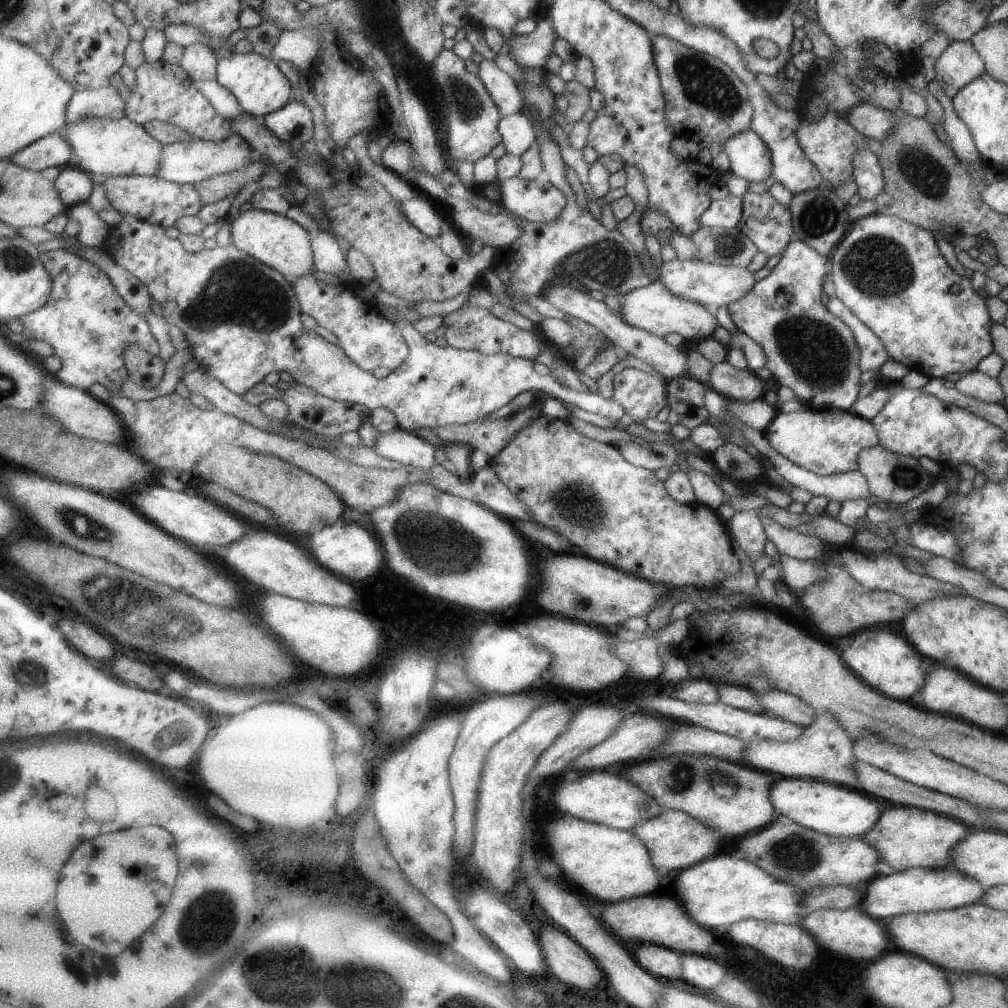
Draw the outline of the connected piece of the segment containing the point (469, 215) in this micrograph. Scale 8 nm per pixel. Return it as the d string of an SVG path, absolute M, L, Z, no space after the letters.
M472 207L462 211L452 211L452 214L455 226L467 238L481 241L484 246L489 245L494 249L502 249L515 242L523 232L516 218L505 213L490 214Z

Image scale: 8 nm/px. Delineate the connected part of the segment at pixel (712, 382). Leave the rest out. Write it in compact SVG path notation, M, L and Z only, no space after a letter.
M721 361L710 368L707 386L722 397L741 402L763 398L763 380L749 368L738 369L729 362Z

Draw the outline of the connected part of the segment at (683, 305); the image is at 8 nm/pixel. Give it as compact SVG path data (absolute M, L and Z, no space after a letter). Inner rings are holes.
M659 280L630 290L619 298L618 314L624 323L629 323L631 326L660 337L669 333L677 333L684 339L699 342L701 339L712 336L713 328L717 323L711 309L702 304L676 297Z

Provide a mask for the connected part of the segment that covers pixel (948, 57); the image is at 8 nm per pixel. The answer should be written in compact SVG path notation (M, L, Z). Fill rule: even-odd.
M969 39L951 41L935 59L935 77L949 98L973 79L984 73L984 62Z

